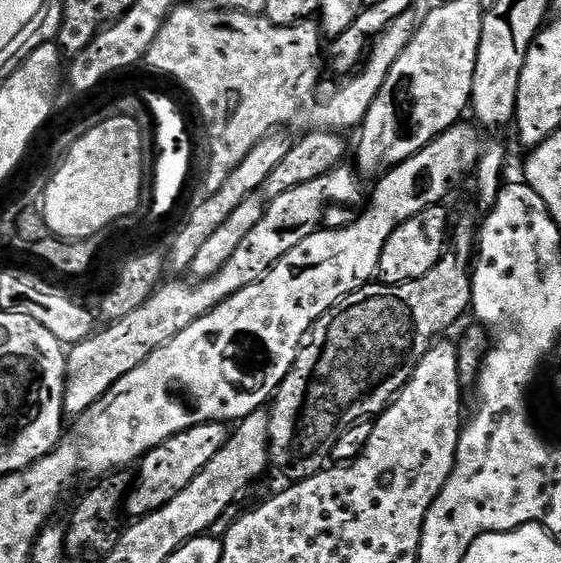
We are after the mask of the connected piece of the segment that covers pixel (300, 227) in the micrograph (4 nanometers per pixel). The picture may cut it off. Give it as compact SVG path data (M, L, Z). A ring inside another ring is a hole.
M341 165L314 181L306 181L306 185L294 185L294 189L286 189L286 193L274 197L265 206L262 221L258 221L258 225L254 225L254 229L250 229L250 234L247 237L242 237L242 245L238 245L238 249L234 249L234 257L230 257L230 261L226 261L226 265L222 265L222 269L218 273L201 278L196 281L196 284L165 282L157 287L156 292L142 305L138 305L138 309L134 309L134 313L130 313L130 317L122 317L122 321L101 326L89 339L71 344L70 350L67 352L68 377L64 385L65 416L84 415L86 409L90 409L90 405L94 405L113 385L122 381L122 377L126 377L126 373L130 373L130 369L138 369L138 365L142 365L142 361L146 361L146 357L150 357L150 353L154 353L154 349L158 349L162 345L166 345L166 341L178 337L178 333L182 333L182 329L194 325L194 321L198 321L198 317L210 313L222 301L226 301L234 293L246 289L246 285L254 285L258 282L278 260L286 257L286 253L290 253L290 249L294 249L294 245L298 245L298 241L306 241L306 237L321 230L324 222L324 210L329 204L339 204L342 207L351 208L363 195L365 198L366 187L364 191L360 182L362 182L361 176L351 166Z

